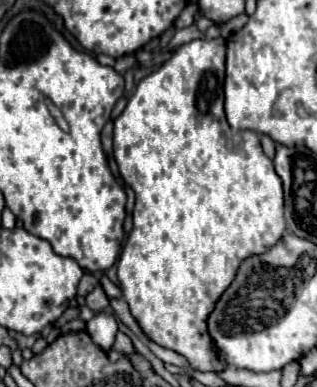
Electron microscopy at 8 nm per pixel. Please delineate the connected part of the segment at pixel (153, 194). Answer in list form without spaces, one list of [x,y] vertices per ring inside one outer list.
[[[195,39],[191,43],[185,43],[179,47],[169,61],[165,61],[159,69],[155,69],[151,75],[143,77],[129,99],[125,111],[115,119],[115,133],[113,133],[113,149],[115,149],[115,161],[119,165],[119,171],[125,179],[125,183],[135,191],[135,209],[133,209],[133,229],[125,241],[125,247],[117,261],[117,277],[119,287],[123,291],[125,301],[129,303],[131,315],[137,319],[145,335],[173,351],[179,351],[189,359],[189,363],[199,371],[221,371],[225,367],[223,361],[217,361],[217,353],[213,351],[211,337],[207,333],[207,315],[213,311],[215,301],[221,297],[221,293],[231,285],[235,279],[237,267],[243,259],[249,255],[257,255],[267,251],[271,245],[275,245],[283,231],[285,231],[285,217],[283,217],[283,187],[279,183],[279,175],[275,175],[275,169],[271,167],[271,159],[263,153],[259,135],[255,131],[237,131],[231,129],[225,111],[223,111],[223,81],[225,81],[225,39]]]

